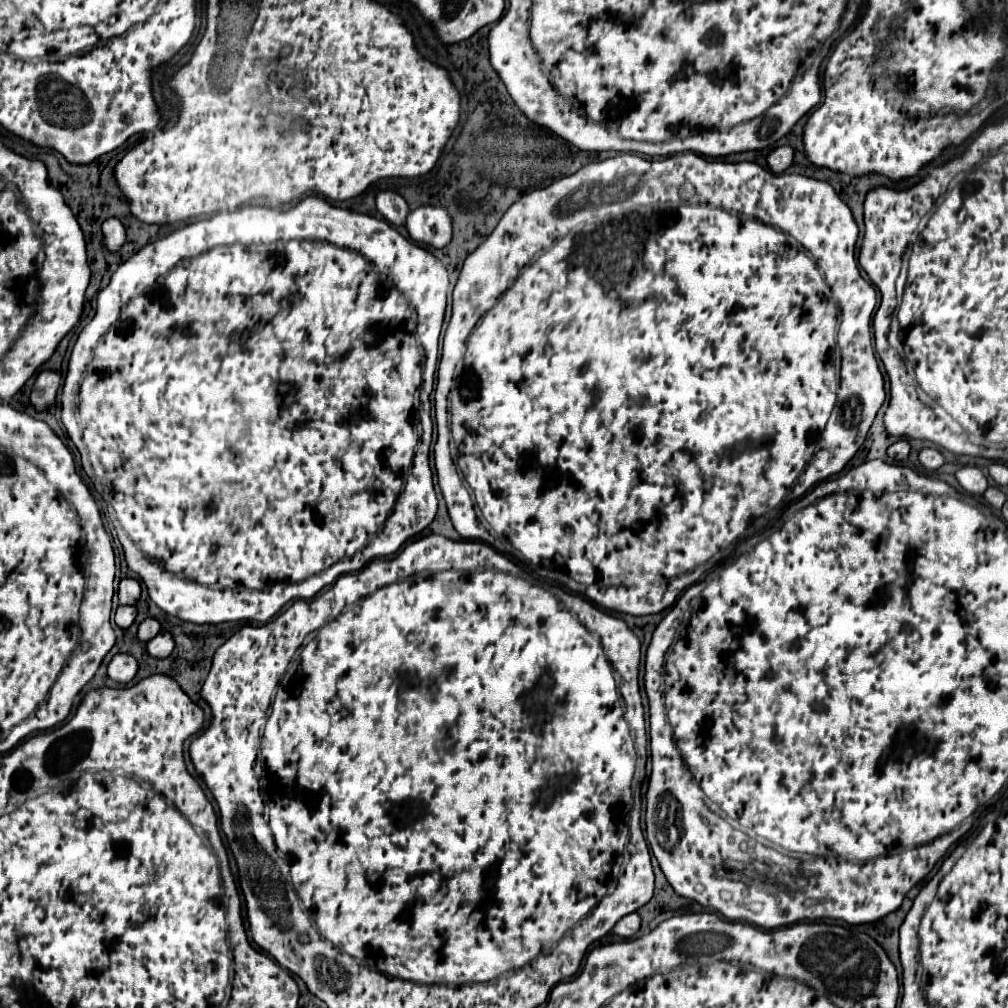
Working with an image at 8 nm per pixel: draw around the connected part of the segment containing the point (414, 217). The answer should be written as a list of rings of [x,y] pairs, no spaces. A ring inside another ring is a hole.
[[[421,205],[413,209],[407,215],[405,227],[413,241],[421,241],[423,245],[431,245],[437,249],[445,247],[451,241],[453,231],[453,223],[447,209],[435,205]]]

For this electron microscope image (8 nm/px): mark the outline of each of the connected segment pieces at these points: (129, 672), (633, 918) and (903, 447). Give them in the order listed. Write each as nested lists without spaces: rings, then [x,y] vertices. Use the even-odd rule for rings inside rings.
[[[119,653],[113,657],[113,661],[109,663],[109,677],[115,681],[115,683],[121,683],[121,685],[127,685],[135,675],[137,675],[137,661],[131,657],[131,655],[125,655],[125,653]]]
[[[631,913],[631,915],[625,915],[615,927],[613,927],[613,933],[621,935],[621,937],[633,937],[641,927],[641,917],[637,913]]]
[[[905,439],[893,443],[893,445],[887,449],[887,455],[889,455],[889,459],[893,459],[893,461],[905,461],[907,455],[909,455],[909,443],[907,443]]]

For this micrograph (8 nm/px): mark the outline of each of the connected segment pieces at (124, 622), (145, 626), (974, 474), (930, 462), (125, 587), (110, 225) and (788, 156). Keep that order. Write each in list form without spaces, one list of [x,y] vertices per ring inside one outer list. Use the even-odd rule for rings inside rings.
[[[117,607],[115,611],[115,625],[121,629],[127,629],[135,621],[137,609],[135,607]]]
[[[145,619],[145,621],[139,625],[139,639],[141,639],[141,641],[149,641],[149,639],[153,639],[159,631],[161,631],[161,625],[159,625],[157,619]]]
[[[961,467],[961,469],[955,473],[955,477],[957,477],[959,485],[961,485],[965,491],[973,493],[973,495],[981,495],[981,493],[989,487],[987,477],[985,477],[985,475],[981,473],[981,469],[977,469],[977,467]]]
[[[933,447],[923,449],[923,451],[919,453],[919,461],[921,461],[921,465],[923,465],[925,469],[929,469],[929,471],[935,471],[935,469],[939,469],[939,467],[945,463],[943,455],[941,455],[937,449],[933,449]]]
[[[121,579],[117,595],[119,595],[119,603],[121,605],[135,605],[139,595],[141,595],[139,581],[135,581],[135,579]]]
[[[109,217],[103,223],[103,235],[105,235],[105,245],[109,251],[119,251],[121,245],[125,243],[125,229],[117,217]]]
[[[789,145],[783,147],[775,147],[769,155],[767,155],[767,165],[773,173],[783,173],[793,161],[793,149]]]

